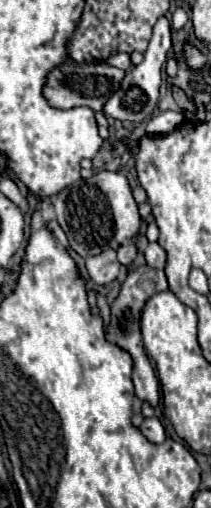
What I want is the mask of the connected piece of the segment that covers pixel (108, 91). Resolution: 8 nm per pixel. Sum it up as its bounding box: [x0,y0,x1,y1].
[43,61,125,111]

